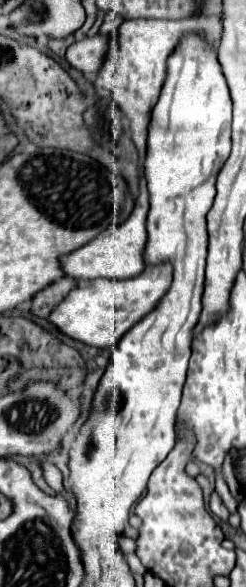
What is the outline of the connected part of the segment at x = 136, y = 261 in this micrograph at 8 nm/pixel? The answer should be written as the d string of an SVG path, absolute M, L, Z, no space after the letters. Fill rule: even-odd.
M140 191L136 199L136 207L130 215L130 219L122 225L108 227L102 235L98 235L88 245L76 249L74 253L68 253L62 257L62 269L66 275L74 279L96 279L96 277L108 277L108 279L130 279L134 275L140 275L146 267L144 261L144 247L146 247L146 215L148 215L148 193Z

